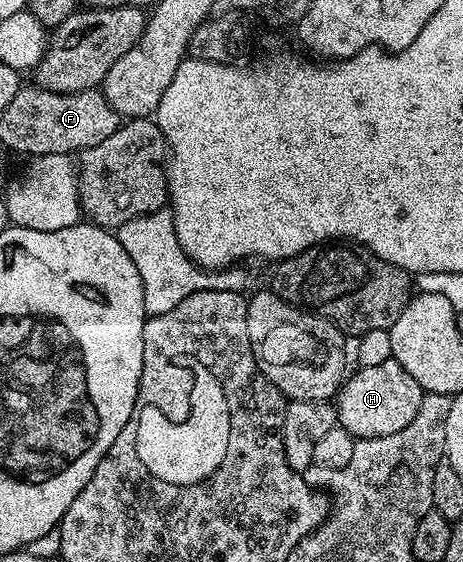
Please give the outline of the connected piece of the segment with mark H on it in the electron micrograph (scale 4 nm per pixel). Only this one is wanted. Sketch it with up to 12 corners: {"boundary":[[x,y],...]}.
{"boundary":[[395,359],[369,364],[335,397],[357,440],[399,434],[422,388]]}

